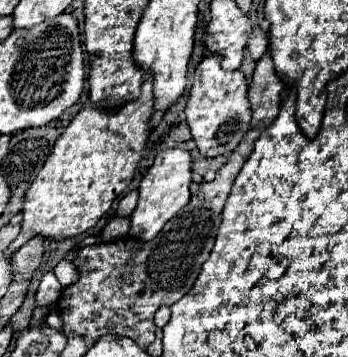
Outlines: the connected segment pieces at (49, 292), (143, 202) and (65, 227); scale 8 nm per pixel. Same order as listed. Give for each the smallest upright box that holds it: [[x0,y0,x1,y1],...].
[[30,272,62,326],[130,148,192,242],[6,74,154,256]]

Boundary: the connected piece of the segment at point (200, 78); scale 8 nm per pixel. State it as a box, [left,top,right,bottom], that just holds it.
[186,56,250,158]

